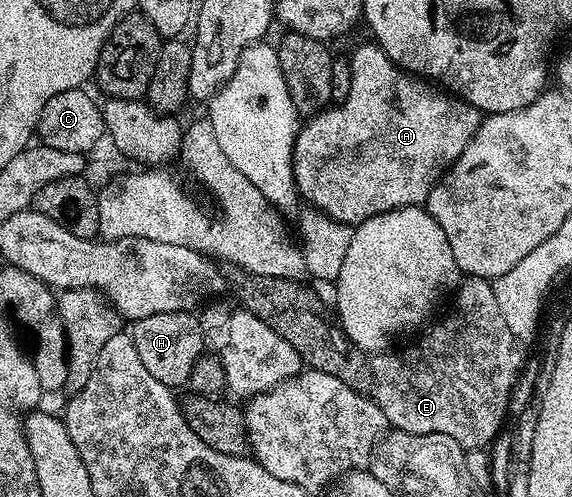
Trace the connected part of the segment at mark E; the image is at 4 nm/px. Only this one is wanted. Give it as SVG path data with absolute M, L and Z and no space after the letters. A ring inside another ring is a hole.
M474 275L461 278L451 303L452 312L441 323L433 322L413 347L408 347L405 351L389 349L371 356L371 394L382 409L384 422L389 428L415 435L442 433L446 437L454 437L454 441L458 441L465 449L484 449L504 423L508 398L520 375L520 362L524 355L520 352L518 337L512 327L506 325L502 309L498 309L498 297L494 297L494 289L489 280Z

